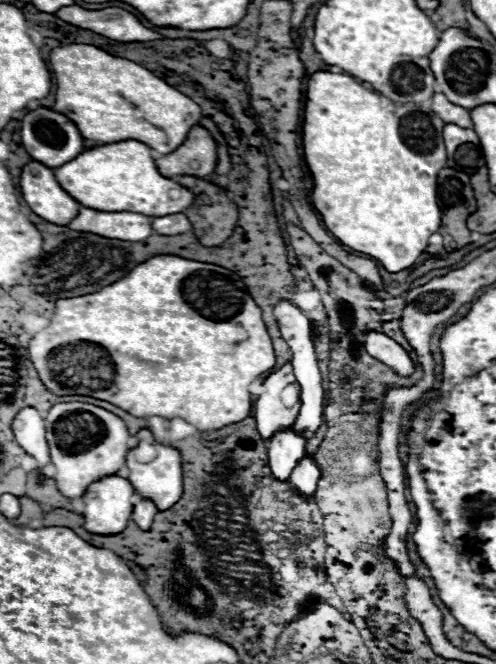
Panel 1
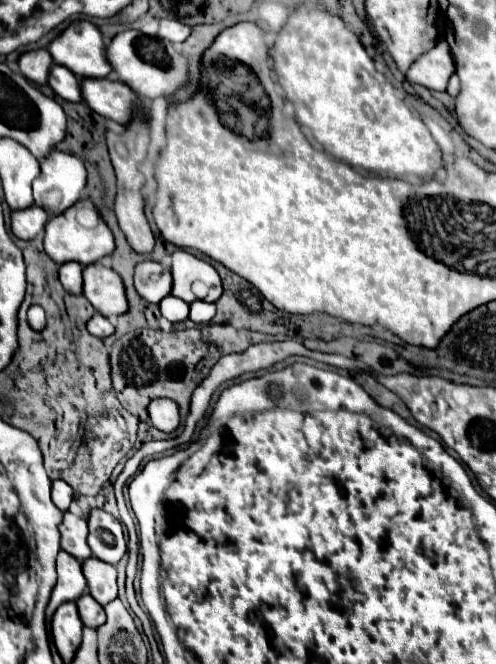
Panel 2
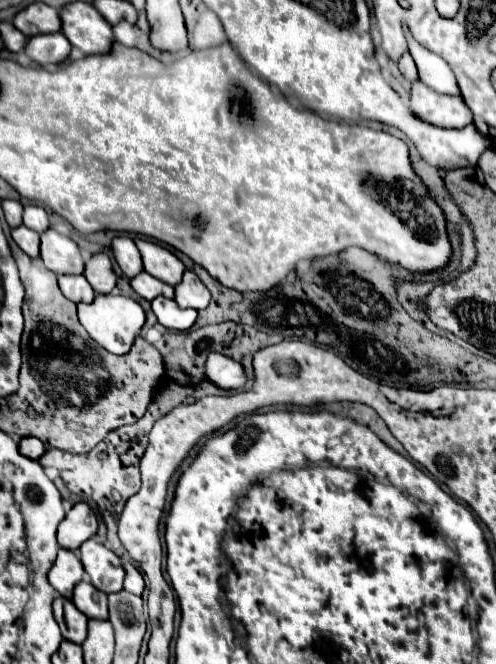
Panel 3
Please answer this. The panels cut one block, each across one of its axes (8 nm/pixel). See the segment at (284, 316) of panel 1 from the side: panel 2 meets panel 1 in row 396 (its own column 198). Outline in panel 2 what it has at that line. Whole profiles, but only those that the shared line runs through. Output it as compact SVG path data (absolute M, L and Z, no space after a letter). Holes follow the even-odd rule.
M192 302L190 304L190 320L196 324L206 324L216 314L216 306L210 302Z

